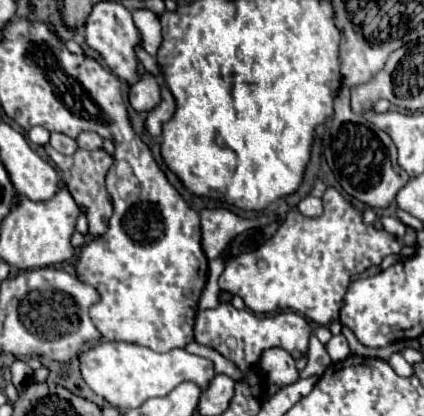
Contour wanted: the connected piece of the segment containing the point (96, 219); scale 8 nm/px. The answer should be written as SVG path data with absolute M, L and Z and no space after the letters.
M45 144L47 154L53 158L55 166L59 168L71 196L75 198L75 202L79 206L83 206L87 210L87 222L89 222L89 234L91 236L103 236L107 232L107 220L113 214L113 206L111 206L111 196L105 190L105 174L109 170L109 166L113 164L113 158L105 152L105 150L77 150L71 156L59 154L57 150L53 150L49 144Z

